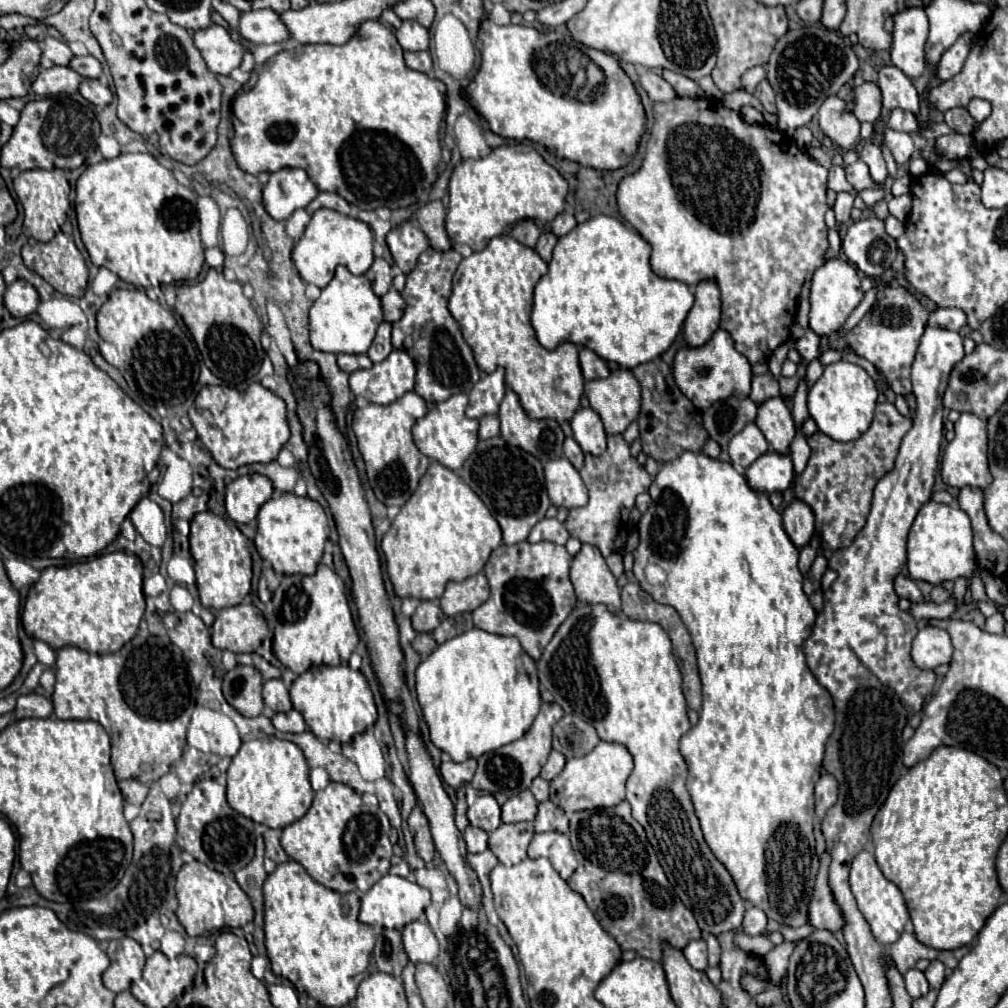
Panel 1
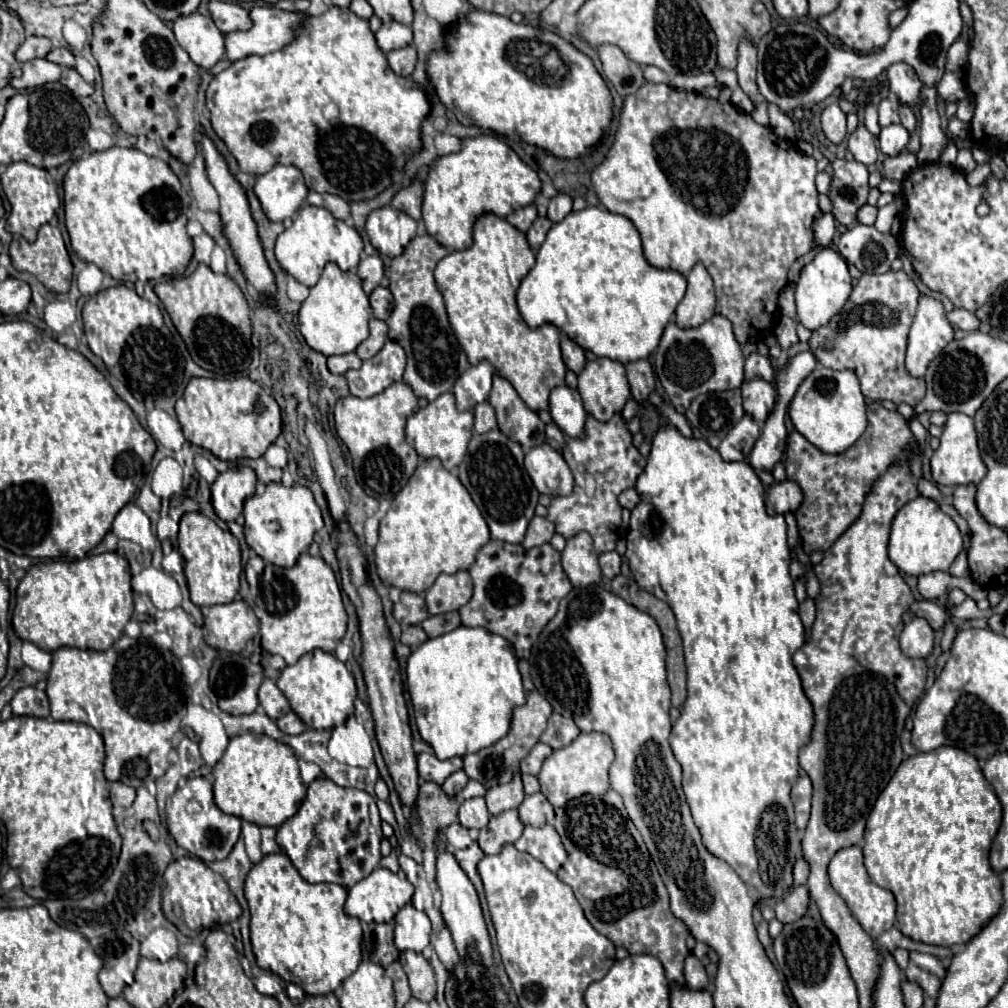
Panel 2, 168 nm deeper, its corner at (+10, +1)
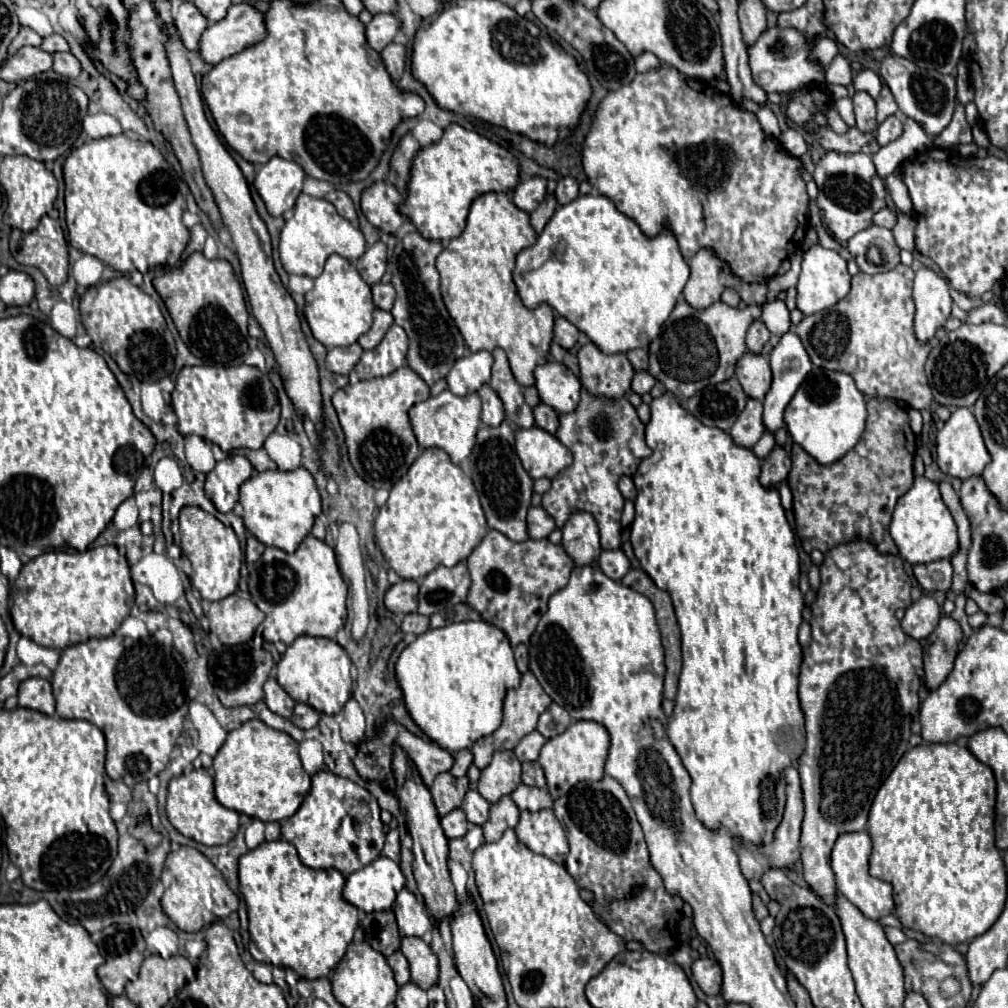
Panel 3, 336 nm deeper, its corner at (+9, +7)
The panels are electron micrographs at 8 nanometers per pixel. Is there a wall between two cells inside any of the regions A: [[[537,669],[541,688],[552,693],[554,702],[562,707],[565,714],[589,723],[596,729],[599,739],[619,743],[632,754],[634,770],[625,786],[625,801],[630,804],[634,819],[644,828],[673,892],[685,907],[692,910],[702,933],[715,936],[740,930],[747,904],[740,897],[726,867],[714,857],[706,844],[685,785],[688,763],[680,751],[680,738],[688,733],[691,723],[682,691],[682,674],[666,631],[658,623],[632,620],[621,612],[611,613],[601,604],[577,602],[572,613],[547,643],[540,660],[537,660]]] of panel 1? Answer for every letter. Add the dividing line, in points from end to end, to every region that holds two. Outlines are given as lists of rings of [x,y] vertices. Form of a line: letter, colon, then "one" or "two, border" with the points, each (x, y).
A: one

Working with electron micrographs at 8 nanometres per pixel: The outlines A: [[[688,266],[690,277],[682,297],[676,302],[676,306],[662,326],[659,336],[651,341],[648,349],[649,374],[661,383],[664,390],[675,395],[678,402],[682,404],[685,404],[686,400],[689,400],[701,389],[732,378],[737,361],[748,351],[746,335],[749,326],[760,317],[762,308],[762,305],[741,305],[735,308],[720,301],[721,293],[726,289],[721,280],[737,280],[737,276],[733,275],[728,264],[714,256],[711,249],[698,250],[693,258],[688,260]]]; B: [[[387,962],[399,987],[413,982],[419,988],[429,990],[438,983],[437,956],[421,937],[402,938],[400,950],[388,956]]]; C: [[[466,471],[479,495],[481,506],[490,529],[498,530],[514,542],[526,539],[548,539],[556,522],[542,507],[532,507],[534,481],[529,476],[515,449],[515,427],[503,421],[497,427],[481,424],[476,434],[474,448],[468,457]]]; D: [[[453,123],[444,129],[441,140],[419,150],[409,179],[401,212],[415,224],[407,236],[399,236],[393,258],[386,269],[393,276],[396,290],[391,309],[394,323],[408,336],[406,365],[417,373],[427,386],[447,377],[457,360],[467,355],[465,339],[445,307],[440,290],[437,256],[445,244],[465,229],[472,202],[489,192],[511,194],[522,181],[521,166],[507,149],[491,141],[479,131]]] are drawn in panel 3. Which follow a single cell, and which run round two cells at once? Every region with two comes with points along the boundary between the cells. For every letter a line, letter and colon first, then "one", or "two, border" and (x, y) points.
A: two, border (683, 296), (697, 310), (702, 310), (711, 303), (719, 301)
B: two, border (399, 951), (407, 961), (410, 981)
C: two, border (531, 506), (525, 516), (528, 538)
D: two, border (412, 229), (417, 230), (424, 237), (435, 239), (444, 244)

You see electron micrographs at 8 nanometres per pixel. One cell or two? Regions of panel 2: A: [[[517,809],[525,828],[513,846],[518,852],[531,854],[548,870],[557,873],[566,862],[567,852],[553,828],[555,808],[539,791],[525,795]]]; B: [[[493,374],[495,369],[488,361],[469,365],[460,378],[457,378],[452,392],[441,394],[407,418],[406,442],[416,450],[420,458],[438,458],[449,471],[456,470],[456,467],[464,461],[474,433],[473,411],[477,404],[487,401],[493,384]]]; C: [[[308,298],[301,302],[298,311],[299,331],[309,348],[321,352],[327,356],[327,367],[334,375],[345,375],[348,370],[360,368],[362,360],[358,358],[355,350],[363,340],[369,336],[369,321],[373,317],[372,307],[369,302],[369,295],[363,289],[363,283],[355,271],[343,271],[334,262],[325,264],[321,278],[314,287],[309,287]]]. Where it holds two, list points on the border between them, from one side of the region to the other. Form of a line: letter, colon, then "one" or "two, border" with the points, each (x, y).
A: two, border (525, 825), (529, 823), (538, 826), (545, 822), (552, 825)
B: two, border (452, 392), (455, 406), (459, 410), (470, 409), (472, 411)
C: two, border (354, 352), (350, 351), (348, 353), (327, 356)

